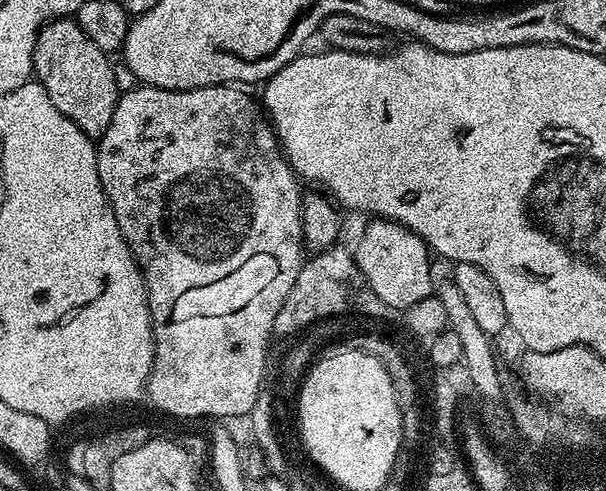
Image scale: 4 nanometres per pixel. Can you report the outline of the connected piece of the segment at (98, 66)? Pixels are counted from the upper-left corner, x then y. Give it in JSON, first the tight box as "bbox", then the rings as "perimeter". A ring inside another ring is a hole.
{"bbox":[32,17,122,140],"perimeter":[[[71,17],[53,18],[38,32],[38,40],[34,44],[32,73],[35,81],[46,88],[54,108],[58,108],[62,116],[74,120],[74,124],[78,124],[78,128],[82,128],[82,132],[86,132],[93,140],[98,140],[106,132],[122,93],[122,86],[116,83],[116,70],[112,67],[112,61],[109,55],[102,52],[102,48],[98,48],[98,44],[94,44],[94,40],[90,40],[90,36],[86,36],[86,32],[82,32],[80,25]]]}

